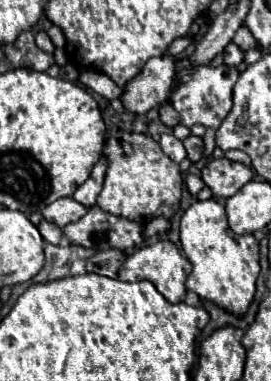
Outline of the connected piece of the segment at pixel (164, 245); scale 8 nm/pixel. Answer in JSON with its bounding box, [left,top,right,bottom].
[119,240,191,304]

